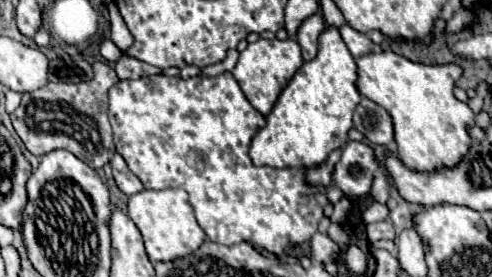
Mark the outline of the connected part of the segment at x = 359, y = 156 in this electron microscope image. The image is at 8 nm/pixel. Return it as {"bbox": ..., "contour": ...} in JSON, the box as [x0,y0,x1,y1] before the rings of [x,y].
{"bbox":[333,142,379,198],"contour":[[[347,142],[341,160],[335,164],[333,182],[345,192],[345,196],[359,198],[371,190],[377,168],[379,164],[371,146],[363,142]]]}

